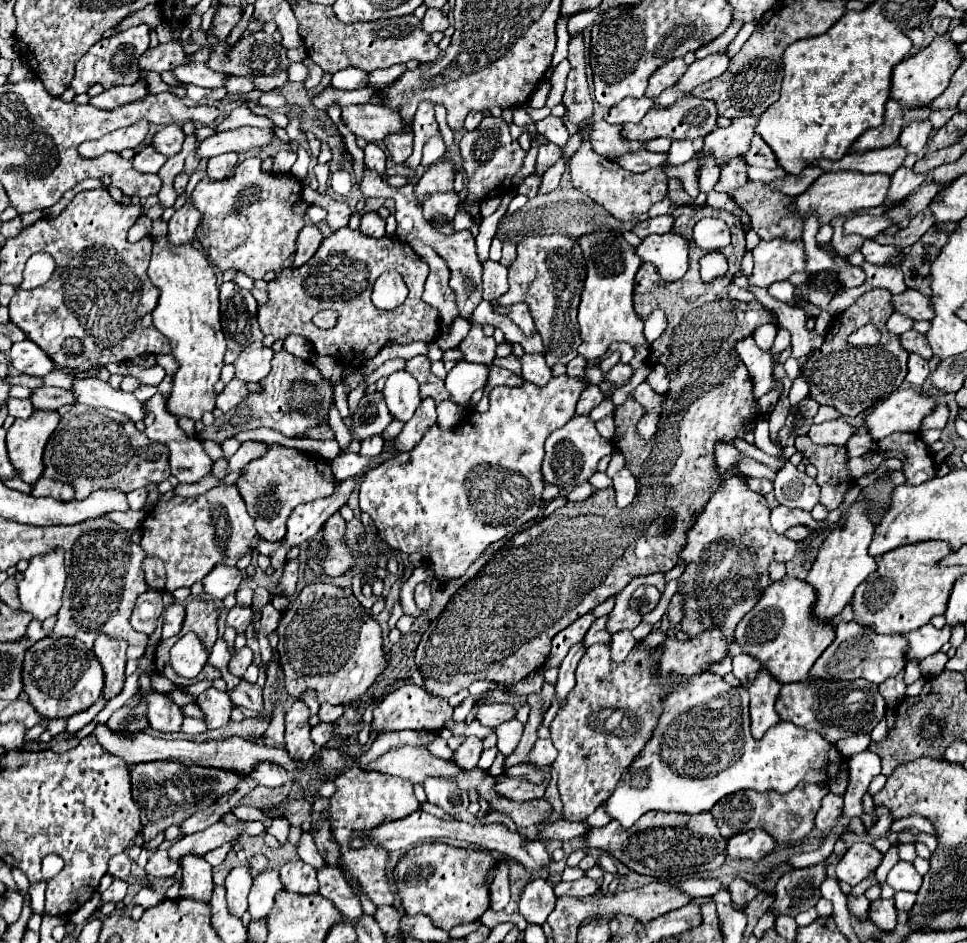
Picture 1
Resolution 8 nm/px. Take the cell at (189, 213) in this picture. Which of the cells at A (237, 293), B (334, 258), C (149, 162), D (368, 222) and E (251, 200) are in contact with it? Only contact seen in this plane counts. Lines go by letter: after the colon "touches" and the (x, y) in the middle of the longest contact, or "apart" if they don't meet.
A: apart
B: apart
C: apart
D: apart
E: touches (199, 220)

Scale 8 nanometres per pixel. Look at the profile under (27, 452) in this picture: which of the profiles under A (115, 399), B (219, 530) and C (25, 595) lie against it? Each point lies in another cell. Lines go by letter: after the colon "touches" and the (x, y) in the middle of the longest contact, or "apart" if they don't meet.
A: apart
B: apart
C: apart

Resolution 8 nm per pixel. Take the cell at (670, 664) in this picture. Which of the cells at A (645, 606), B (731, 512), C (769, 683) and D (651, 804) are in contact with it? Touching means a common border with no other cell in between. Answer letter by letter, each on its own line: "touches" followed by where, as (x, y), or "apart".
A: apart
B: touches (712, 629)
C: apart
D: touches (677, 675)

